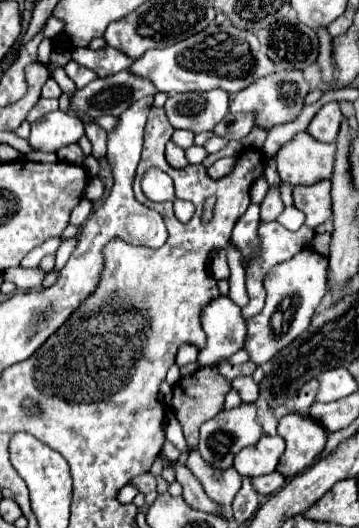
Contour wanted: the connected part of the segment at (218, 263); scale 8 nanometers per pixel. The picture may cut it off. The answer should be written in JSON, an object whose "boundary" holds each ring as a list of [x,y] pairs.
{"boundary":[[[220,250],[214,254],[212,258],[212,274],[216,280],[228,280],[230,278],[230,268],[228,268],[228,262],[226,262],[226,252]]]}

